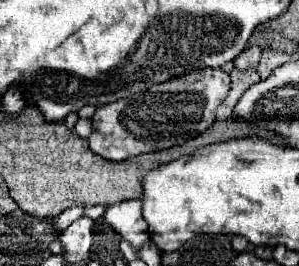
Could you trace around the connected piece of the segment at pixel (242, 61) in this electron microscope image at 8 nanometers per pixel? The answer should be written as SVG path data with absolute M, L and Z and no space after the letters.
M252 45L252 47L246 47L236 59L234 59L234 65L238 69L248 69L248 67L256 67L258 61L260 61L260 47L258 45Z

